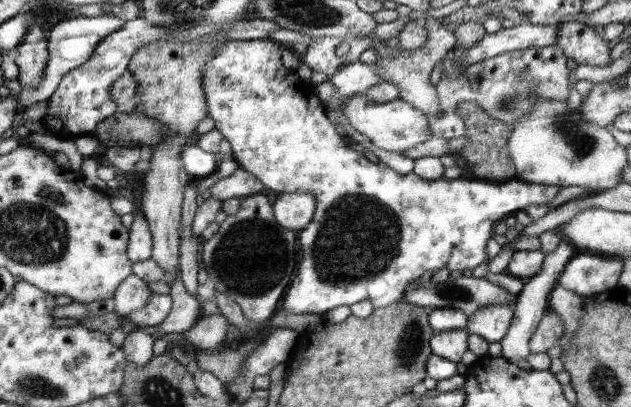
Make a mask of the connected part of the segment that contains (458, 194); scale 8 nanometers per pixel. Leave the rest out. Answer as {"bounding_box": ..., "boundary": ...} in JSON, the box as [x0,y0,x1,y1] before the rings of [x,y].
{"bounding_box":[203,39,562,315],"boundary":[[[268,39],[262,40],[229,40],[225,44],[221,44],[215,50],[215,56],[211,56],[211,60],[205,66],[203,72],[203,87],[206,90],[206,98],[210,106],[209,116],[214,119],[215,129],[222,133],[223,138],[226,138],[231,144],[233,157],[243,170],[254,174],[258,180],[262,181],[265,189],[274,192],[280,192],[281,195],[288,192],[310,192],[310,195],[316,199],[318,208],[314,212],[314,220],[309,226],[302,229],[298,234],[298,242],[302,246],[302,263],[298,269],[297,277],[290,285],[289,292],[286,293],[283,308],[286,311],[294,314],[322,315],[328,313],[338,306],[352,306],[363,300],[369,300],[374,306],[374,309],[385,308],[394,303],[403,300],[403,294],[411,282],[417,280],[428,270],[432,272],[441,268],[448,270],[463,270],[466,273],[474,270],[482,263],[489,260],[488,245],[490,238],[494,236],[492,228],[494,227],[494,218],[496,222],[502,220],[504,216],[508,216],[510,212],[524,211],[528,204],[546,204],[552,199],[556,199],[558,192],[562,191],[562,186],[554,186],[554,184],[532,184],[532,182],[522,182],[515,178],[508,182],[491,183],[476,179],[469,179],[463,176],[456,180],[426,180],[420,178],[414,172],[410,174],[400,174],[388,167],[384,163],[374,163],[367,159],[362,153],[348,146],[344,141],[345,137],[338,134],[334,123],[328,119],[326,104],[316,94],[315,86],[306,84],[304,80],[298,78],[296,72],[290,72],[288,68],[284,68],[282,64],[282,48],[278,43]]]}

